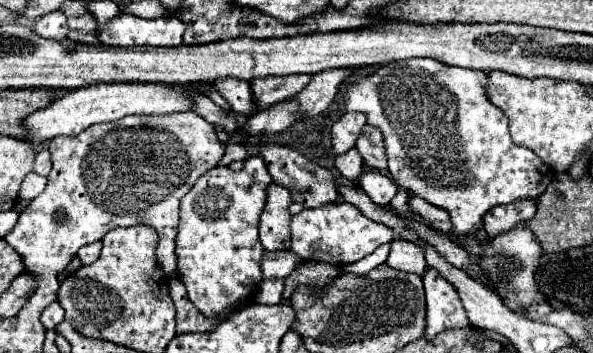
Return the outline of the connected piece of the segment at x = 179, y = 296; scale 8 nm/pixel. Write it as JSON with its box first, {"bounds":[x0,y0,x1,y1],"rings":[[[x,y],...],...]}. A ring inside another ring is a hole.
{"bounds":[169,278,231,334],"rings":[[[171,278],[169,288],[171,288],[169,294],[171,294],[173,304],[177,308],[177,334],[185,334],[185,332],[207,332],[207,330],[215,328],[219,320],[223,320],[225,316],[231,314],[231,312],[225,312],[225,314],[209,320],[209,318],[201,316],[201,312],[197,312],[193,308],[193,302],[191,300],[187,300],[185,286],[181,284],[181,280]]]}

